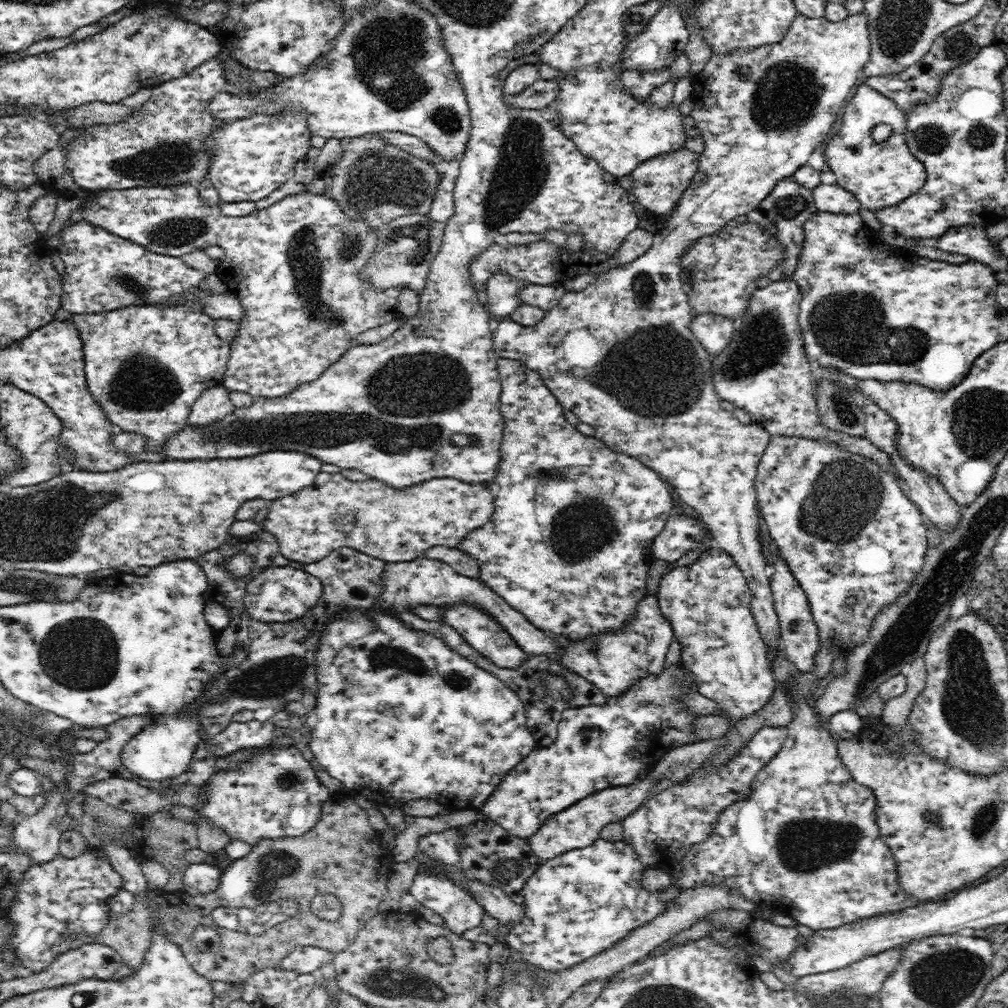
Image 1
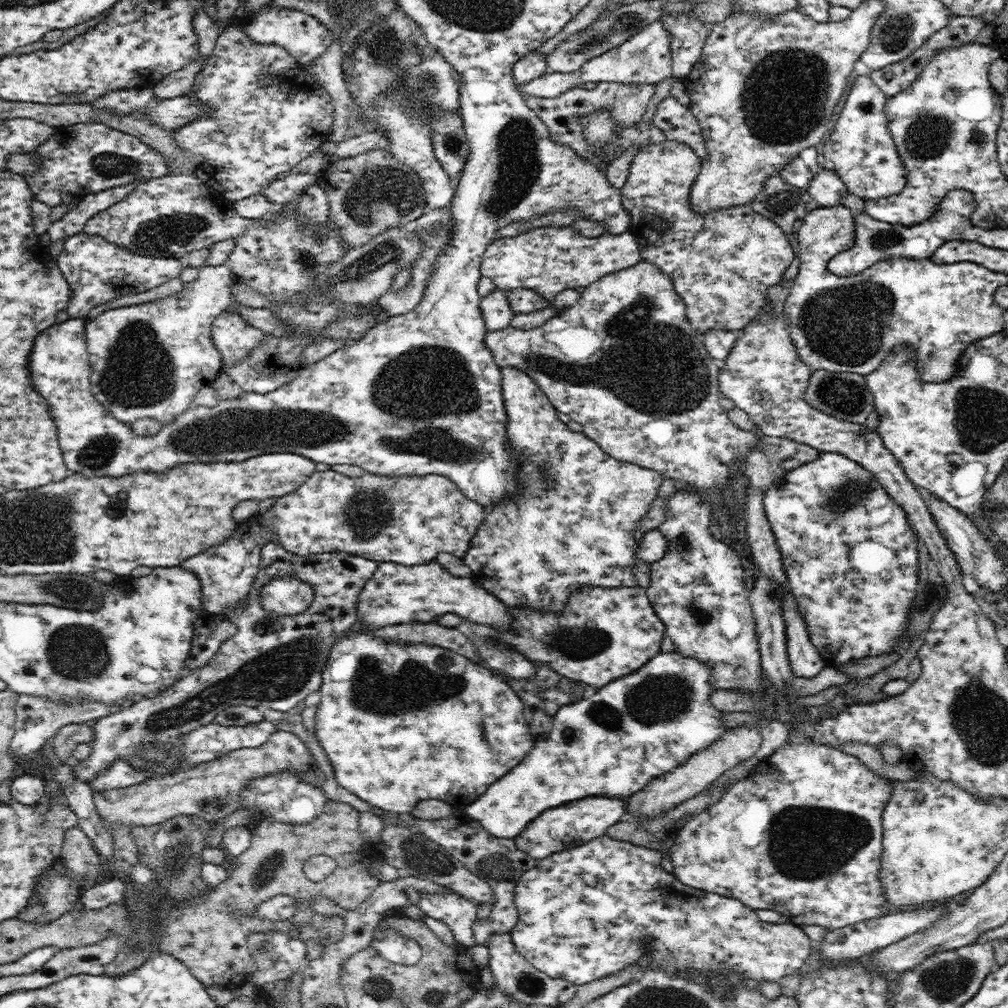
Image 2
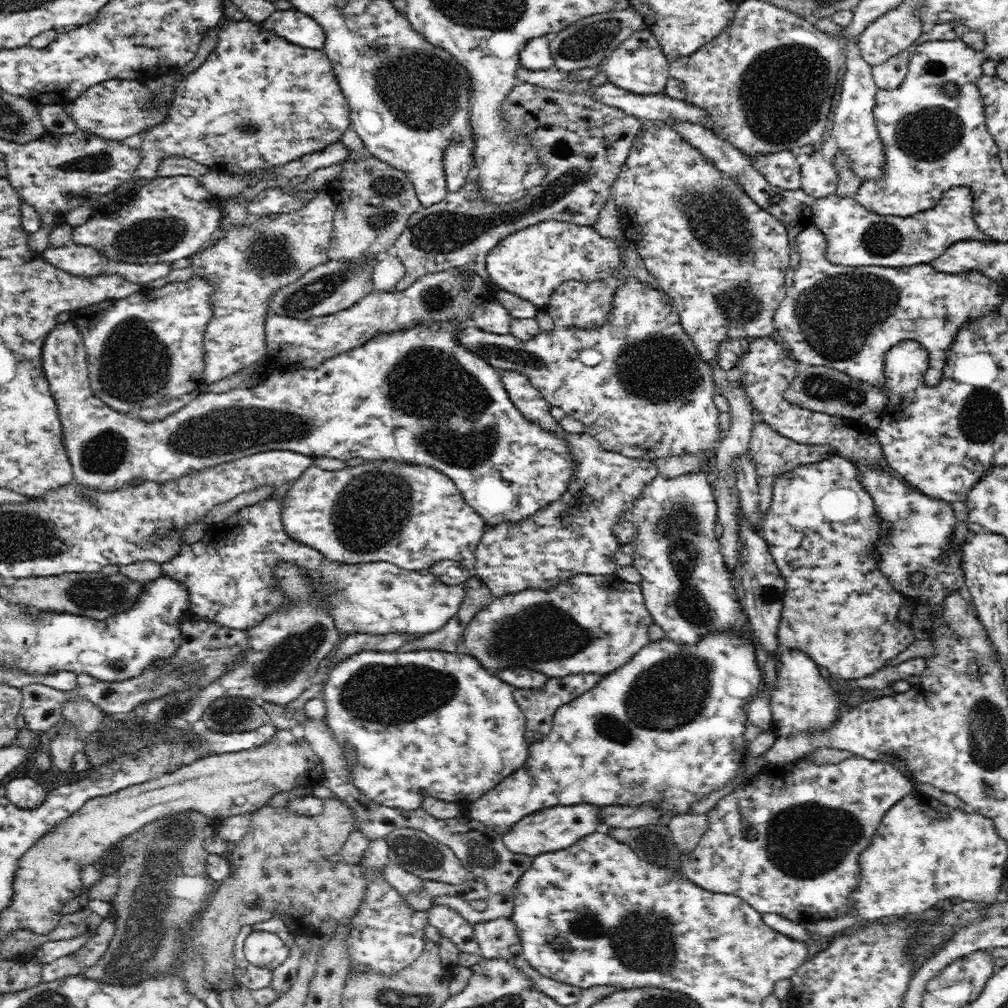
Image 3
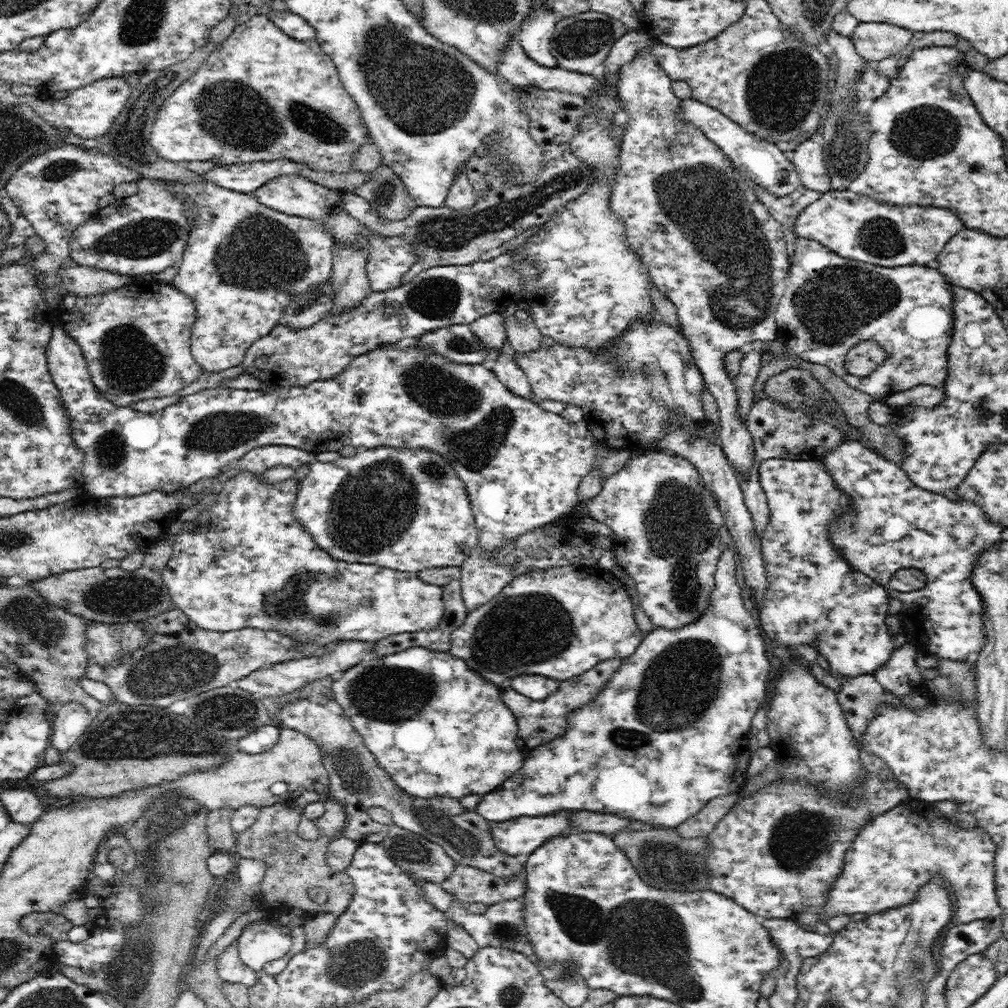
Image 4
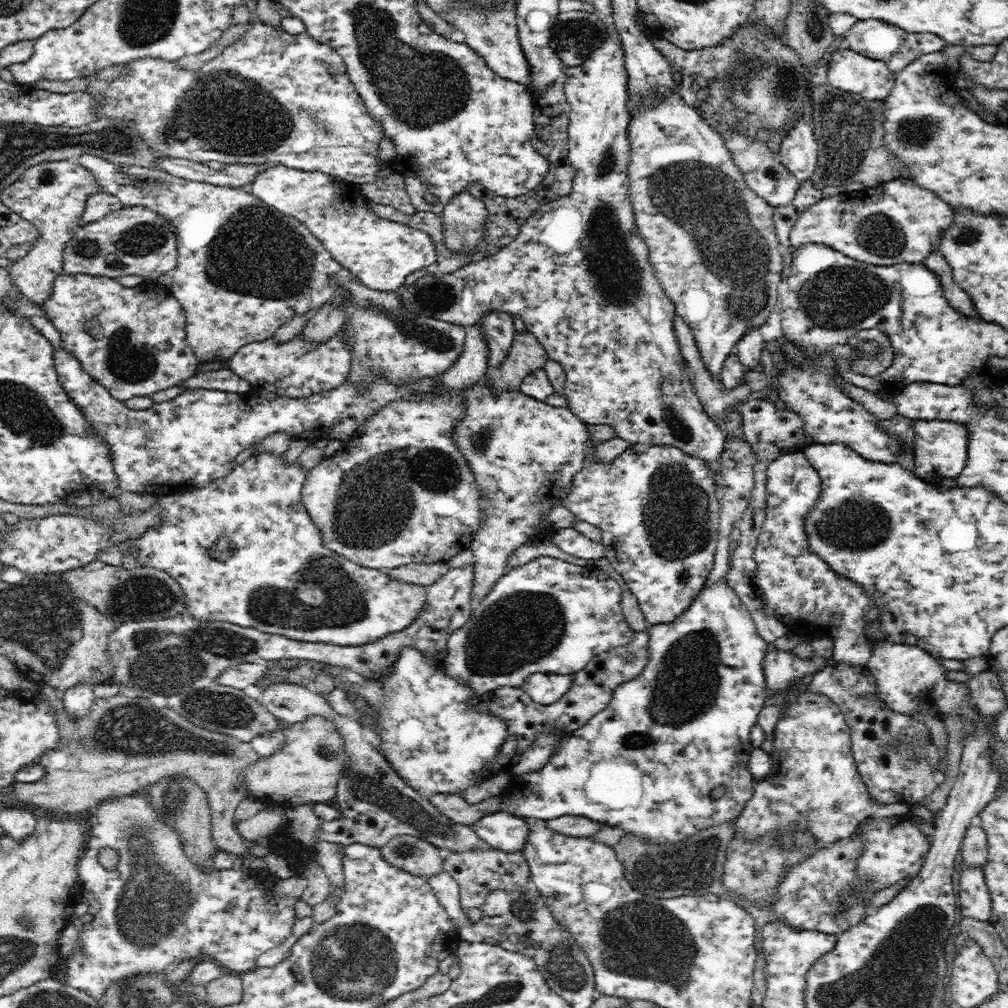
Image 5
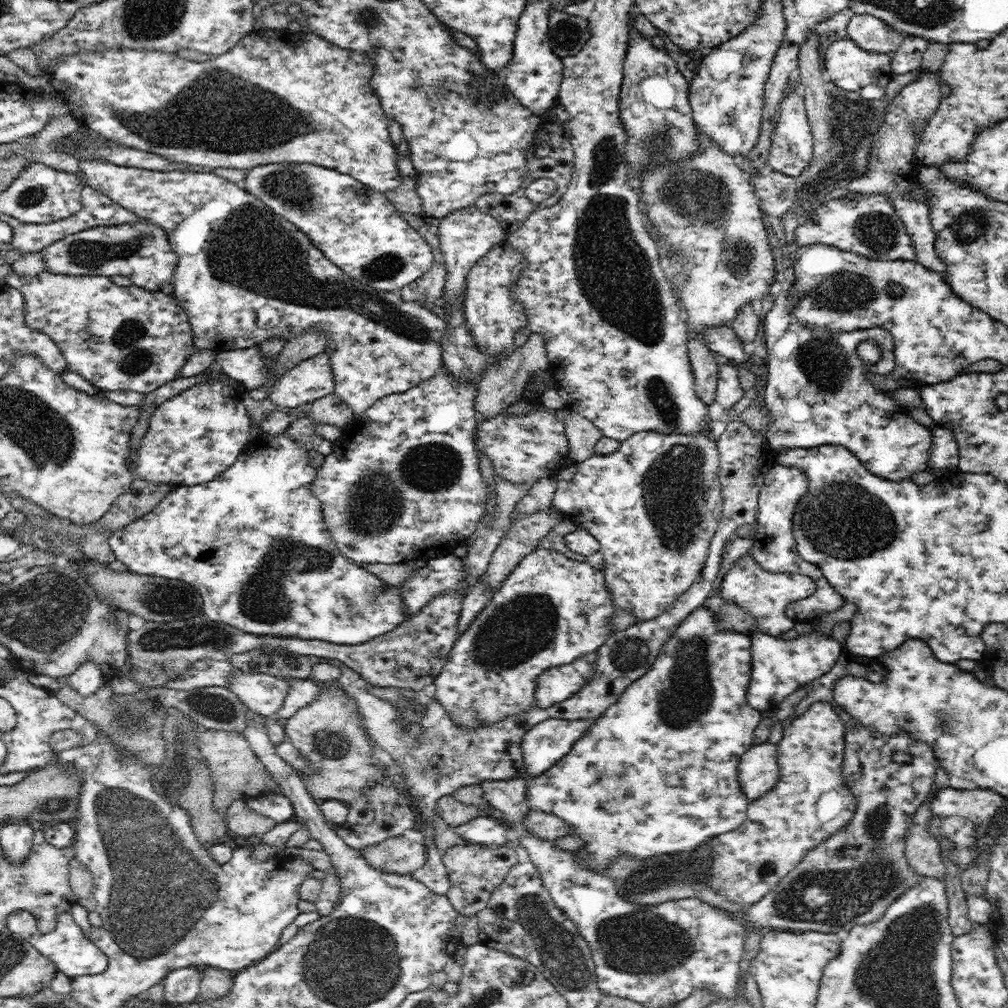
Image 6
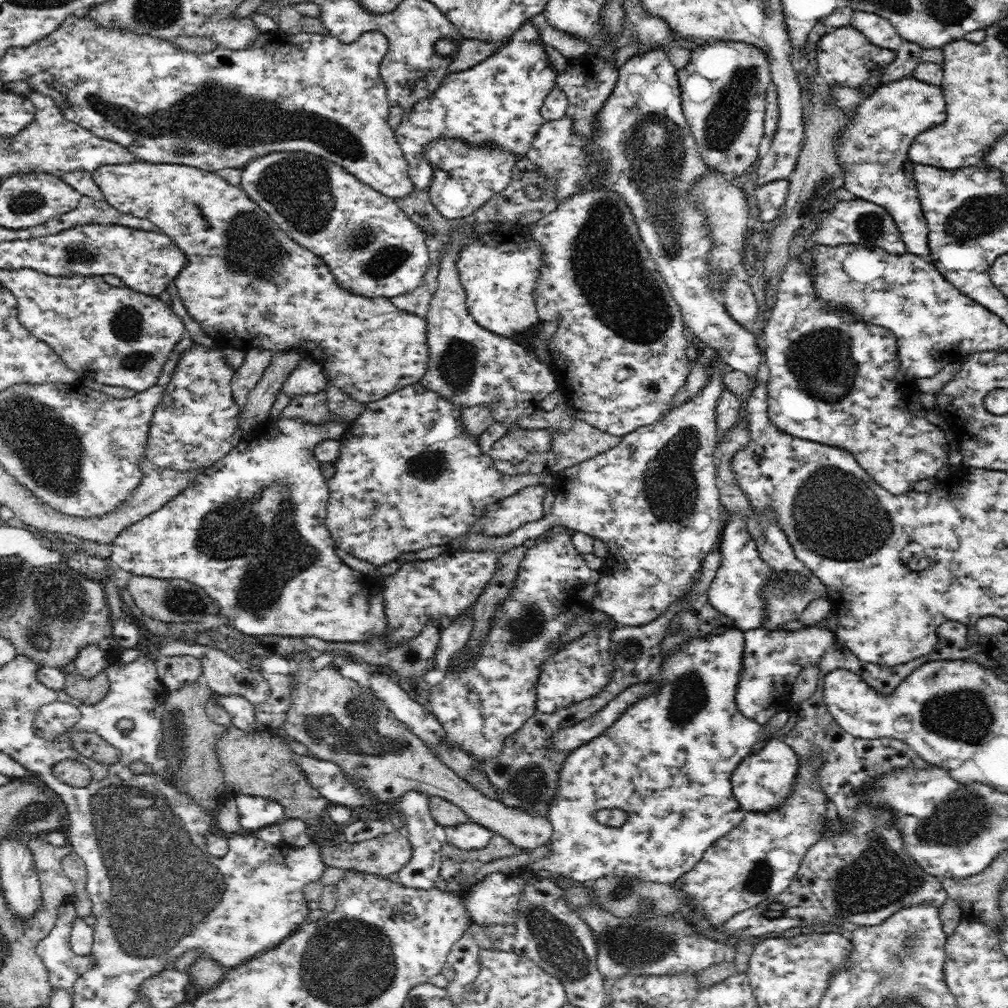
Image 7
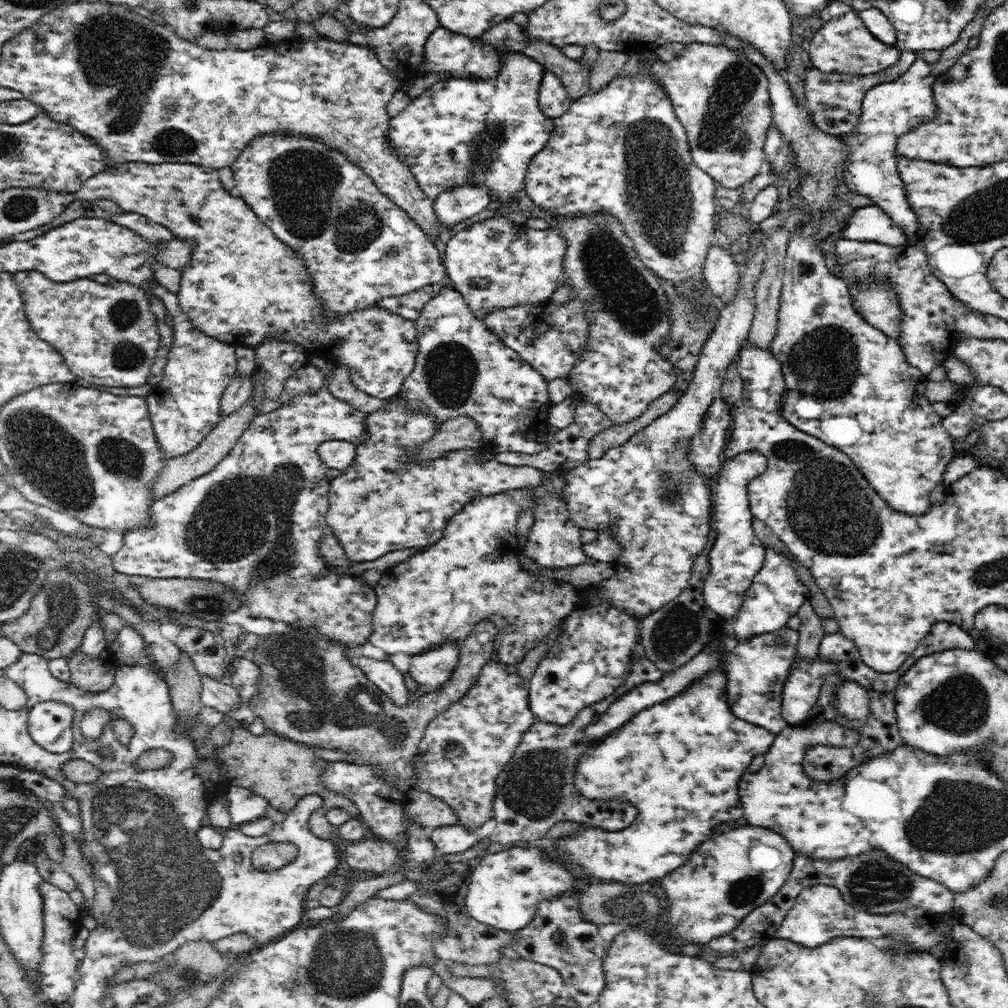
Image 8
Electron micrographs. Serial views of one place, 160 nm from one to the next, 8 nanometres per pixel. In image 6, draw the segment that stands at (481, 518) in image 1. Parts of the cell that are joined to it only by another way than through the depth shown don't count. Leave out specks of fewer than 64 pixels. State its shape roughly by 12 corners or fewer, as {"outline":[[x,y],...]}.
{"outline":[[437,372],[342,428],[312,492],[354,564],[474,534],[477,388]]}

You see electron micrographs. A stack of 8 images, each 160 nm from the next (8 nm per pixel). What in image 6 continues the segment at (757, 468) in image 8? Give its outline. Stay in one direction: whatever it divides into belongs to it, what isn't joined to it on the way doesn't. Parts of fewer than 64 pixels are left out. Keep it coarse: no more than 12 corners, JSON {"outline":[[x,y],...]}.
{"outline":[[740,558],[722,578],[720,597],[746,608],[774,637],[794,623],[786,608],[812,596],[815,582],[768,572]]}

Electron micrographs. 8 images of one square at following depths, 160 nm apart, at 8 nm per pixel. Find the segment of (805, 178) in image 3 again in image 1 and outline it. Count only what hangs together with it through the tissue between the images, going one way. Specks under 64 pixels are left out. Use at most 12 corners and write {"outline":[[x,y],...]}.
{"outline":[[837,183],[812,190],[817,210],[858,213],[860,201]]}

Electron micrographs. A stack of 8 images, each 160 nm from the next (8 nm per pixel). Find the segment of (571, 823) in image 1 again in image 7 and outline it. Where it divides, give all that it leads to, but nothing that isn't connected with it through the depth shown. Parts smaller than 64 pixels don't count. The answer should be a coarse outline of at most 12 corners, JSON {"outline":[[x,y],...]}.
{"outline":[[474,821],[446,826],[446,841],[484,848],[492,831]]}

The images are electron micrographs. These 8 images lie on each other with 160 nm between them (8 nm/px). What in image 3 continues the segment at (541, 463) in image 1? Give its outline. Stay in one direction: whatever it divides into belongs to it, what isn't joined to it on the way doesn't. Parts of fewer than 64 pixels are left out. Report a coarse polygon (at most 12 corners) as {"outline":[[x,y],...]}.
{"outline":[[531,380],[515,407],[567,442],[566,494],[490,526],[475,574],[493,598],[620,567],[612,533],[653,462],[570,434]]}

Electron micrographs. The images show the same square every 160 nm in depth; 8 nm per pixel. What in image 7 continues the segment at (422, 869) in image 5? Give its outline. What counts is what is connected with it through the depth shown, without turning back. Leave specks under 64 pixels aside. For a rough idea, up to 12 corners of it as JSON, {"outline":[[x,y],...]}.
{"outline":[[398,830],[321,848],[326,866],[382,877],[410,862]]}

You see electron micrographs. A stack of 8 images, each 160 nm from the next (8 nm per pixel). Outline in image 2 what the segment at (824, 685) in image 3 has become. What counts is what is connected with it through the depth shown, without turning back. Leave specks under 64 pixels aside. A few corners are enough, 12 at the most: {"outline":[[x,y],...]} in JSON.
{"outline":[[791,591],[782,602],[788,659],[794,676],[826,667],[810,641]]}

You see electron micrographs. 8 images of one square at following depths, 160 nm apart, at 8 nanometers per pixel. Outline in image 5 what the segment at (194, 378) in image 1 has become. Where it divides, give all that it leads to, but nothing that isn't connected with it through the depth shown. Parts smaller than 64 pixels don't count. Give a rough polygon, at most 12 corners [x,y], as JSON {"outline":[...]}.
{"outline":[[84,273],[40,304],[119,401],[201,361],[164,285]]}

